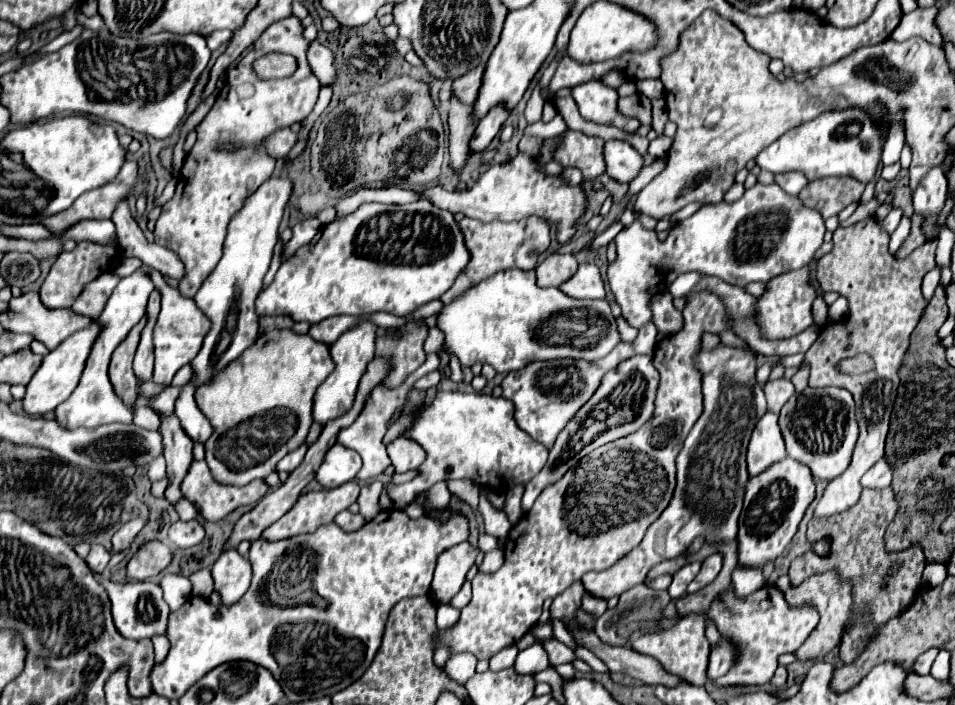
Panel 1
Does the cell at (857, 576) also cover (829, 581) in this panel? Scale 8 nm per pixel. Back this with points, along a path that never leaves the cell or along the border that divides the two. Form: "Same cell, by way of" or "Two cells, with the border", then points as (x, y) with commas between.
Two cells, with the border (792, 587), (800, 586), (810, 576), (836, 571), (841, 576), (841, 579), (847, 580), (851, 584), (853, 604), (850, 618)

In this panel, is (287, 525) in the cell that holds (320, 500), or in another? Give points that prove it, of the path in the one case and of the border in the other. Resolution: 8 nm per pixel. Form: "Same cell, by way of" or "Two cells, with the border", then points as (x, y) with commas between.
Same cell, by way of (289, 517)

